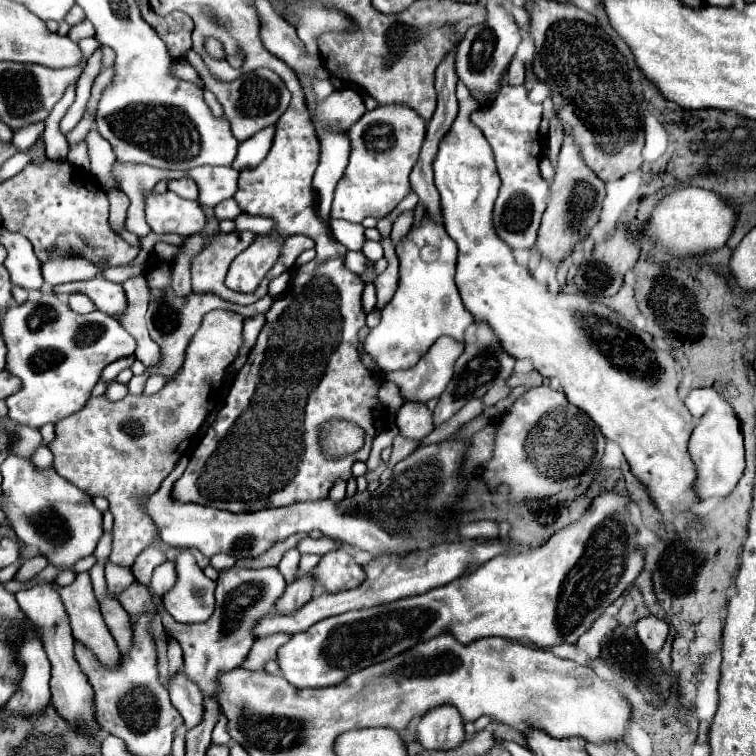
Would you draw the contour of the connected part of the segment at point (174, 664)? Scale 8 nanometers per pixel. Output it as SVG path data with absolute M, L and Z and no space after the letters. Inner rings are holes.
M173 640L173 642L169 642L169 678L173 678L175 674L179 674L181 670L183 670L181 646Z

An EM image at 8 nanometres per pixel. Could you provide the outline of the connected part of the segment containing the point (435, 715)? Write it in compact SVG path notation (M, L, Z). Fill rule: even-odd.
M437 706L437 710L429 710L429 714L425 714L425 718L419 720L417 742L425 750L453 750L453 748L461 746L463 740L465 740L463 720L459 718L457 710L453 710L451 706Z

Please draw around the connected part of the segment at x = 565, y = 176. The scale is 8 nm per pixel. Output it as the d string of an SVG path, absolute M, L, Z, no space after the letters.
M565 138L565 144L559 152L559 160L555 166L555 180L549 188L549 202L541 218L535 250L543 258L551 260L553 266L559 266L565 258L571 256L573 246L589 234L587 218L595 208L599 208L603 198L605 198L603 180L597 174L593 174L593 170L589 170L585 162L581 162L581 154L577 154L577 146L573 146L573 140Z

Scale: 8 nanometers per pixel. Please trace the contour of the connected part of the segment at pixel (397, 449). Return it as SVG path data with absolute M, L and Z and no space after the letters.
M397 436L395 442L393 442L393 454L389 458L389 466L395 466L403 458L407 458L415 448L417 448L417 440L409 440L409 438Z

